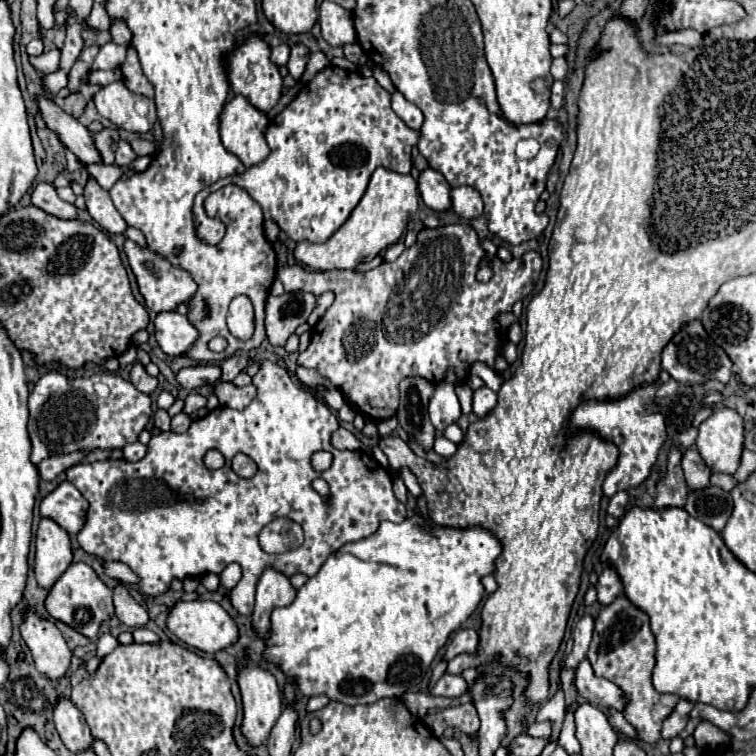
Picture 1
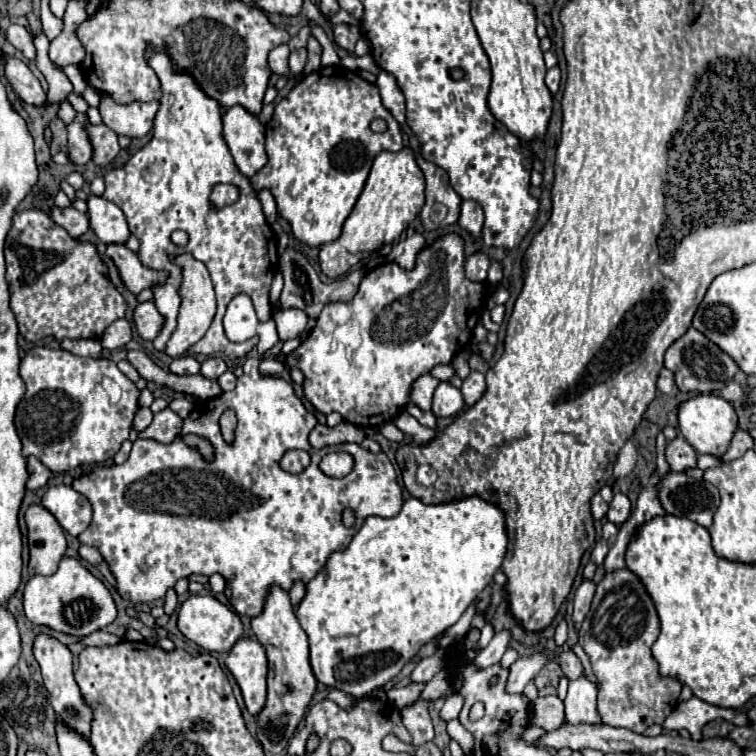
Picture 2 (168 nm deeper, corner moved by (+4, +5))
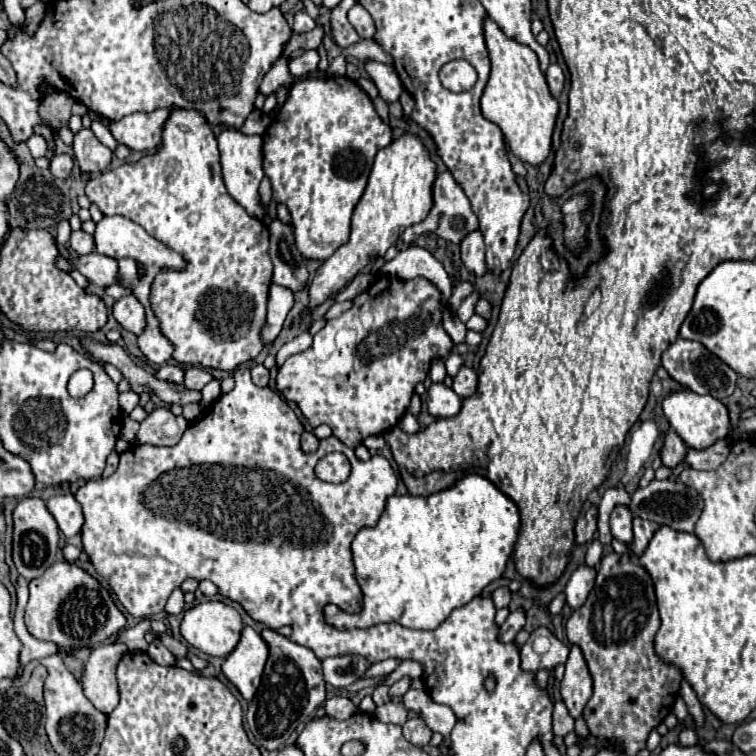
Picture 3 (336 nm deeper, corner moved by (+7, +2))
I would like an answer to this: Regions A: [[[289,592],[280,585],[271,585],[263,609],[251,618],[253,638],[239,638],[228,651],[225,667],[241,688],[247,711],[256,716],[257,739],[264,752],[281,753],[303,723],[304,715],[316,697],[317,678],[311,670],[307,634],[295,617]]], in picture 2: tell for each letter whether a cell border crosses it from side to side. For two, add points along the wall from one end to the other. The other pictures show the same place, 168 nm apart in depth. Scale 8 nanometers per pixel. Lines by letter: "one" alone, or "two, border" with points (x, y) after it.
A: two, border (255, 637), (264, 649), (267, 659), (266, 700), (263, 708), (256, 716)

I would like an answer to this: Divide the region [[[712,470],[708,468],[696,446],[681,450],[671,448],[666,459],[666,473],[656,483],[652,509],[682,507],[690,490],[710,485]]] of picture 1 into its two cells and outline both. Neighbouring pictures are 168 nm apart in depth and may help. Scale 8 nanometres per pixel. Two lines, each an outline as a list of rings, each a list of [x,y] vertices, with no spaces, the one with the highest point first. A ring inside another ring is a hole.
[[[695,445],[684,449],[681,455],[681,468],[690,490],[701,490],[710,485],[712,470],[705,464]]]
[[[671,448],[666,459],[666,473],[656,483],[652,509],[682,507],[689,489],[681,468],[681,455],[684,450]]]

